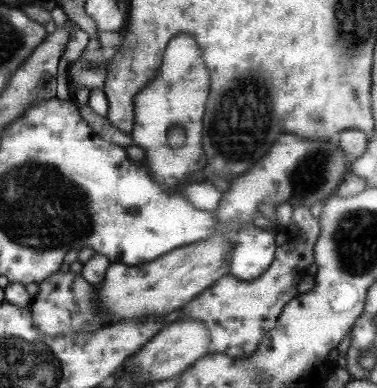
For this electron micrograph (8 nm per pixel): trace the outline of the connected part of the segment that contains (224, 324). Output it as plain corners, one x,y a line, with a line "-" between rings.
295,207
293,215
295,220
276,232
276,259
263,275
254,280
240,280
230,273
201,293
201,299
193,299
193,303
187,305
185,315
204,321
214,336
213,349
217,349
217,353
235,358
253,355
263,335
275,327
287,301
299,295
297,285
301,279
314,269
320,222
313,220
309,207

